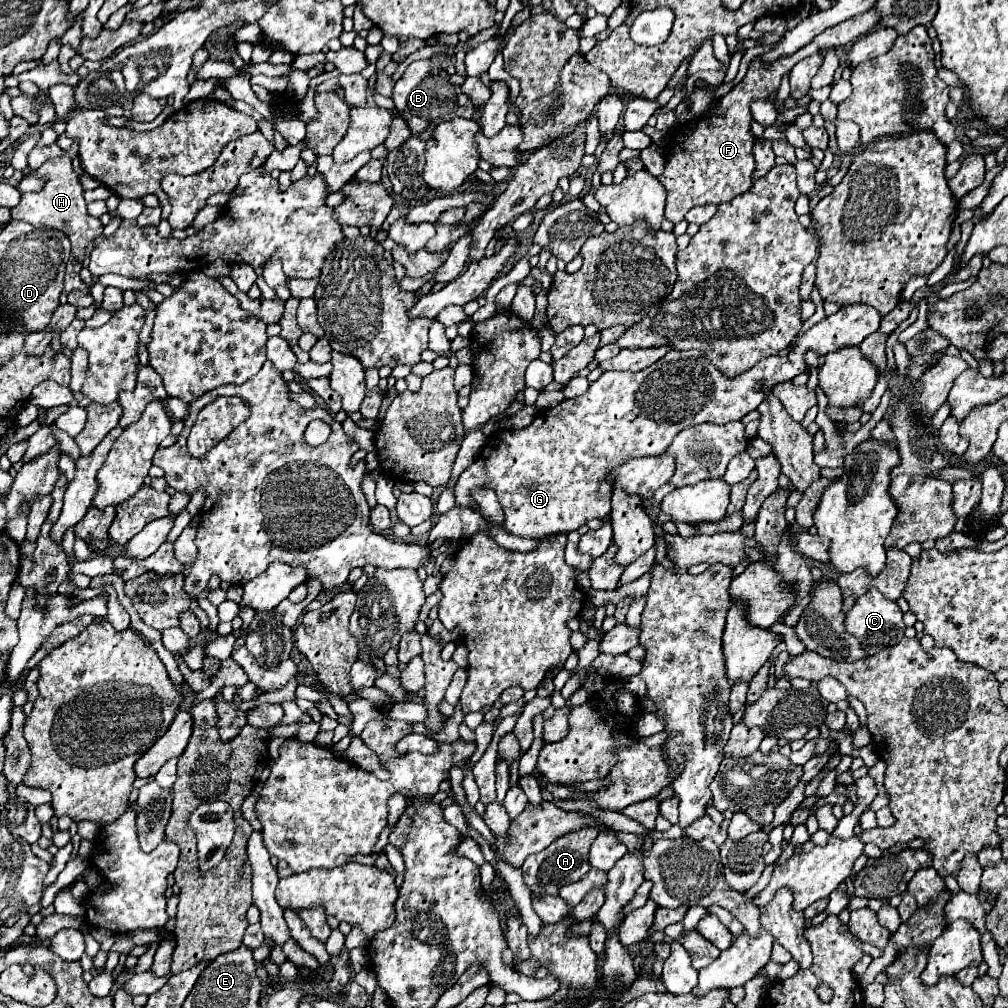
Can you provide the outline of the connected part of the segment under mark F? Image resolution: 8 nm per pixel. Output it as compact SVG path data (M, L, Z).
M869 10L867 14L859 14L859 18L849 18L837 26L823 30L823 34L815 36L811 44L803 46L803 50L797 50L791 56L777 58L775 62L763 62L761 58L751 60L745 78L737 86L733 86L733 90L727 96L715 102L713 106L715 112L703 114L701 118L695 120L695 128L691 130L691 134L685 132L685 124L673 126L673 132L669 134L671 136L669 144L673 144L673 150L667 152L663 174L657 176L659 182L669 192L669 220L677 224L695 206L721 204L731 200L737 194L743 194L747 188L751 188L753 172L755 172L755 158L753 158L755 138L751 134L751 122L753 122L751 102L755 100L773 102L775 98L773 94L779 90L783 76L789 74L799 60L811 54L821 54L823 50L829 50L829 48L855 42L857 38L873 30L879 18L881 16L877 12Z

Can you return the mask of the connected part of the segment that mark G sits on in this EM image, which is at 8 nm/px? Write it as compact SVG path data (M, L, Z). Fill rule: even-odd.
M853 304L841 308L837 314L827 316L819 324L809 328L797 342L795 350L791 350L787 356L763 358L763 362L737 378L725 378L699 350L669 350L663 358L659 358L659 362L651 364L641 372L603 372L599 380L589 384L589 390L583 396L563 400L559 406L549 410L539 410L539 414L527 428L499 428L497 432L493 432L479 458L459 476L455 484L455 506L477 510L471 498L471 490L491 488L495 490L503 508L503 528L509 534L537 540L555 534L569 534L571 530L587 524L587 520L605 518L611 512L611 488L607 488L607 474L615 466L621 466L623 462L639 456L663 454L683 428L703 422L727 424L731 420L741 420L747 412L757 410L759 402L763 402L763 398L767 396L765 390L755 390L755 382L763 382L767 390L773 390L775 384L791 380L793 376L805 372L807 364L803 360L803 354L807 350L815 350L817 354L829 354L841 348L859 346L865 336L877 332L879 322L881 316L867 304Z

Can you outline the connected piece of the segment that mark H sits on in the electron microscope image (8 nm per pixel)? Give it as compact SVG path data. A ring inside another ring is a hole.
M75 140L75 146L71 150L67 150L61 158L51 158L47 164L43 164L35 172L35 176L45 180L43 190L35 192L35 194L23 194L21 202L11 210L11 216L15 220L29 222L35 228L47 226L47 228L61 230L71 240L71 246L73 246L73 254L69 258L67 270L65 270L65 294L69 294L73 290L81 290L83 294L89 294L91 286L81 282L79 272L83 268L83 258L87 254L87 244L95 242L103 234L103 224L101 224L99 218L93 218L87 212L87 202L83 198L83 186L79 182L79 174L75 174L73 166L71 166L71 156L75 156L75 154L77 154L77 140Z

